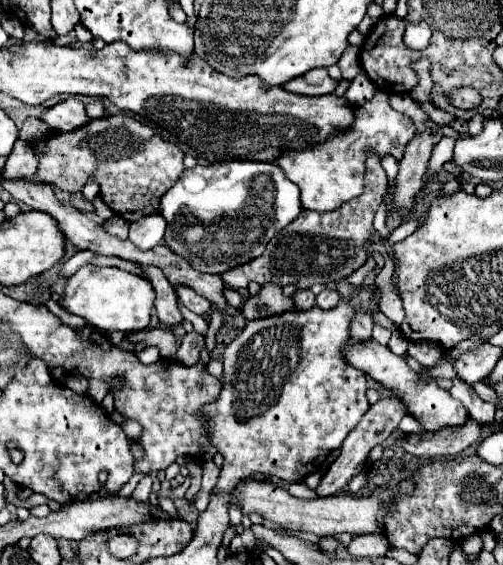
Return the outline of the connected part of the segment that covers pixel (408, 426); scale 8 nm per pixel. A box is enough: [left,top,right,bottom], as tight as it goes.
[399,415,423,433]

